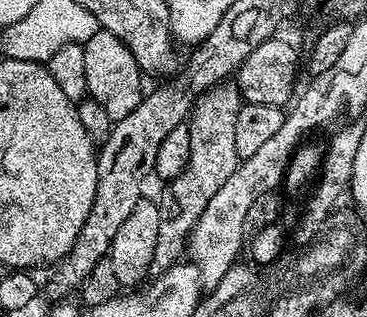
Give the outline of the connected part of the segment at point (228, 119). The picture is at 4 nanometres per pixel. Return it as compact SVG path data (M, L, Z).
M234 84L213 86L195 101L188 119L192 136L192 156L188 158L188 168L165 187L166 195L157 199L160 232L156 235L155 271L169 270L187 253L187 242L201 213L207 208L212 196L236 172L240 161L236 152L236 120L242 105L242 93Z

